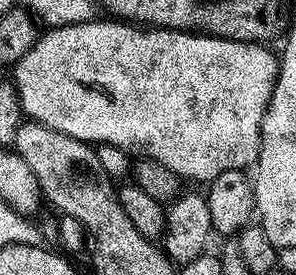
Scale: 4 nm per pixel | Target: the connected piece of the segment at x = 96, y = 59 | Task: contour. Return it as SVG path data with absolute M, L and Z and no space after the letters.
M91 17L85 23L63 23L61 25L51 26L50 31L43 30L39 34L38 39L32 45L32 49L28 49L28 53L24 53L22 62L17 64L16 72L18 71L18 79L16 78L16 86L22 96L22 110L27 116L39 123L45 124L46 127L53 128L54 131L59 131L65 135L76 137L82 143L89 143L91 145L105 145L108 147L120 147L123 151L129 153L134 157L141 157L143 159L155 159L160 161L160 165L168 165L168 169L172 169L172 173L176 173L183 181L190 181L190 179L199 179L202 185L209 184L211 179L220 177L220 173L228 173L229 171L240 171L243 169L250 169L257 164L258 150L262 144L262 118L270 104L270 98L274 92L274 86L278 80L278 68L280 66L280 59L277 54L274 55L269 50L269 46L260 43L241 43L235 39L217 39L214 35L205 33L191 33L188 31L172 31L164 27L150 27L147 29L142 25L135 25L129 21L119 21L114 17L105 17L106 19L97 19Z

